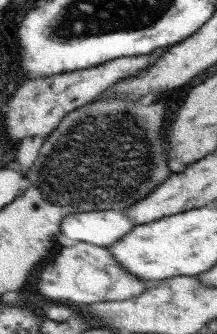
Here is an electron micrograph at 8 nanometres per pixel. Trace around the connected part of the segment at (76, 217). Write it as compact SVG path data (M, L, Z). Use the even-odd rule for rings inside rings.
M115 209L69 213L61 219L61 234L73 241L111 248L133 227L131 218Z

